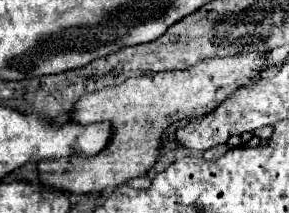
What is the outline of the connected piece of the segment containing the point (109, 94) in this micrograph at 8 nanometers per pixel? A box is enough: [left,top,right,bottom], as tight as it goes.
[37,51,267,193]

